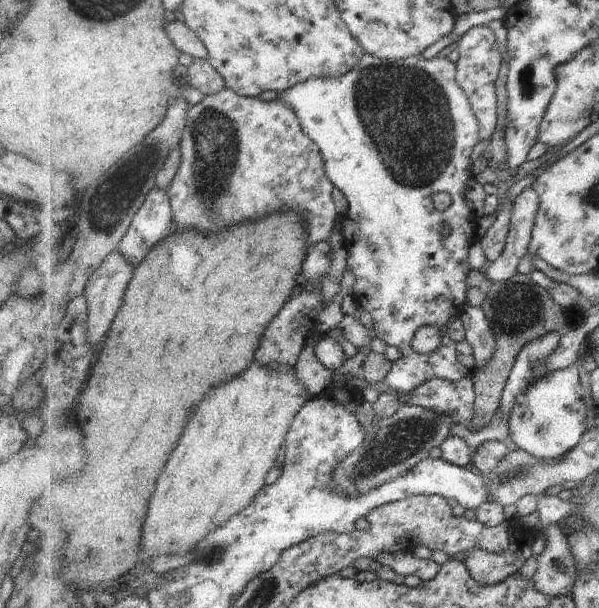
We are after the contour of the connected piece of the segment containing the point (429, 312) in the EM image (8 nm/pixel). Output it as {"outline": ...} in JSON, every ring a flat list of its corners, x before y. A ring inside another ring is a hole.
{"outline":[[365,54,362,61,358,63,356,69,352,69,350,73,342,75,342,77,312,77,303,83,294,85,287,91,277,93,277,100,288,103,296,117,299,117,300,123,303,125,308,137,319,146,320,152,327,165,327,177,331,179,332,184,340,189,349,202,349,211,346,221,348,229,343,235,349,235,350,245,347,250,347,268,354,275,355,284,353,286,353,294,356,294,359,306,370,313,373,319,373,329,375,335,386,342,388,346,395,346,402,353,393,367,389,375,386,377,385,383,390,390,395,393,408,393,416,391,420,385,424,385,426,381,432,379,444,379,452,382,460,382,472,375,472,371,468,370,462,362,459,361,457,353,457,343,449,336,448,323,452,319,461,318,464,309,467,307,466,297,468,292,468,273,470,273,470,265,468,265,468,253,472,247,472,239,476,235,478,229,478,213,468,205,466,199,466,189,468,189,468,181,472,176,472,163,470,164,470,155,474,151,474,147,481,140,480,121,474,113,474,107,468,99,468,95,462,90,457,83,457,63,452,63,446,57,432,57,431,59,423,59,420,55,417,57,408,57,407,59,388,60,371,54],[436,193,447,193,451,197,451,205,444,211,438,211,432,203,432,195],[442,225,447,225,450,233,447,237,442,235],[425,326,438,327,442,335,441,351,432,355,421,355,414,351,412,341,418,329]]}

